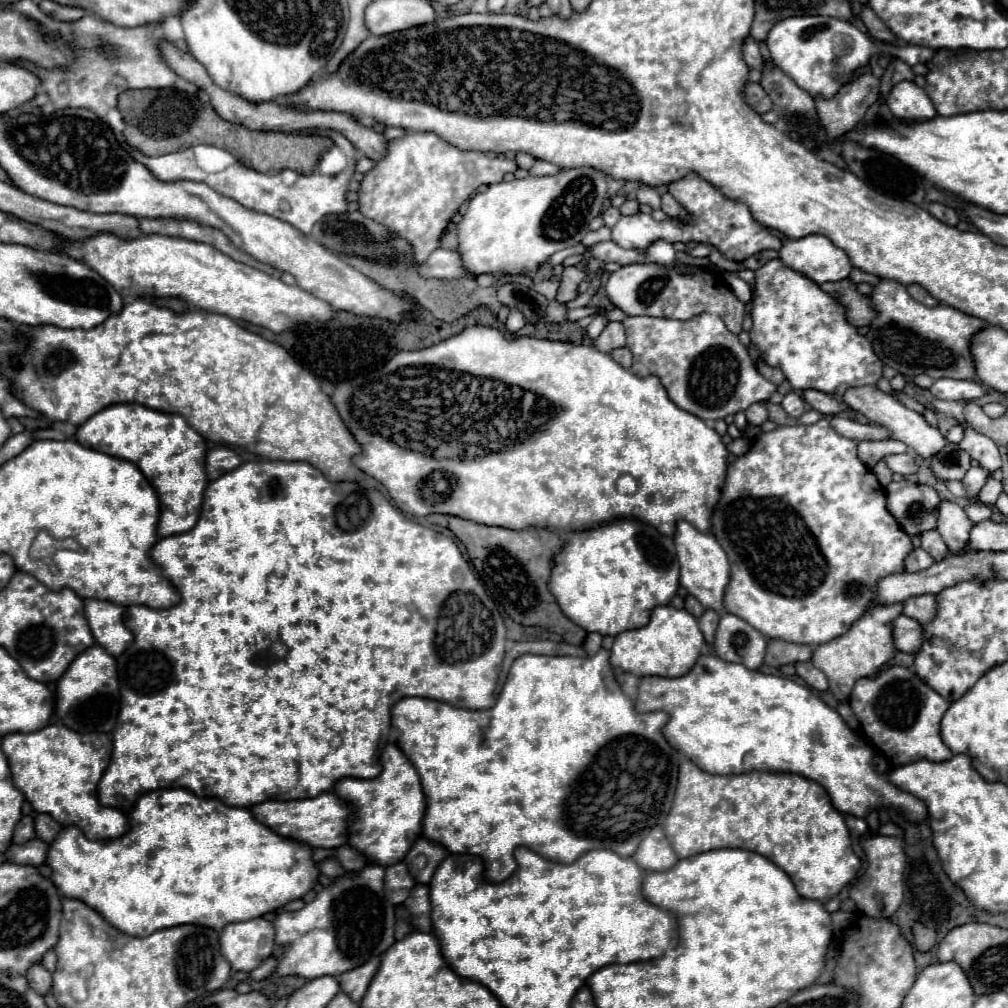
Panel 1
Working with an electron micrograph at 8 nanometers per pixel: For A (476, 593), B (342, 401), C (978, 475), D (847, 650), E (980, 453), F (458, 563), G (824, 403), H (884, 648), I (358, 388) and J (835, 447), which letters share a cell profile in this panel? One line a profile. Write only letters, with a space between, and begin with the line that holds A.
A F
B I
C
D H
E
G
J

